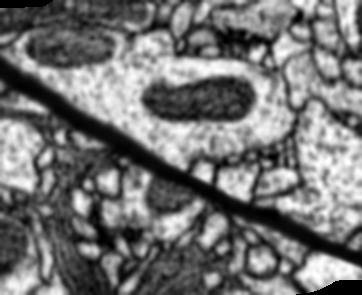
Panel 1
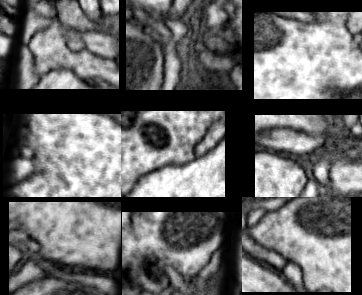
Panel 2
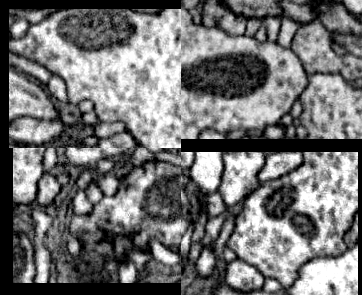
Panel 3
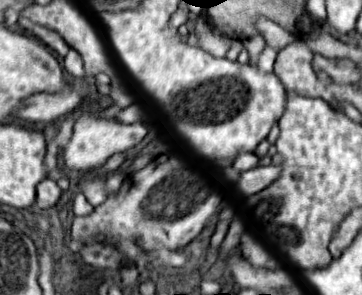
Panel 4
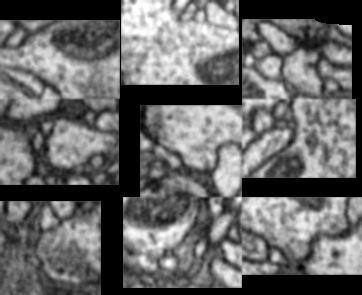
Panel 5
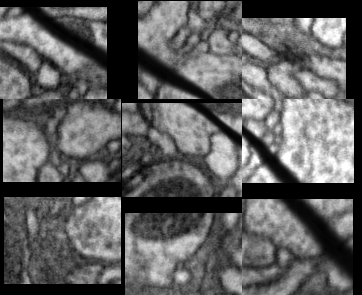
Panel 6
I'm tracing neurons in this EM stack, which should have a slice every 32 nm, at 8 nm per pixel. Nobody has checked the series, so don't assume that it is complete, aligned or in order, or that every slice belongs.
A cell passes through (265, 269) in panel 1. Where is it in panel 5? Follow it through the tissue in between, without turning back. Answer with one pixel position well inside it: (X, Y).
(248, 246)

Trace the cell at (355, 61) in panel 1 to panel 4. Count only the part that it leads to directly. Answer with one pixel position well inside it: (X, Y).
(341, 70)

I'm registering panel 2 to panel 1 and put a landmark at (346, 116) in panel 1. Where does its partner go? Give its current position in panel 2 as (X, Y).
(96, 83)

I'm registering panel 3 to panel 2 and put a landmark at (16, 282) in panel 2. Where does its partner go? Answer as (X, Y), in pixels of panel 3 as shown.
(130, 166)

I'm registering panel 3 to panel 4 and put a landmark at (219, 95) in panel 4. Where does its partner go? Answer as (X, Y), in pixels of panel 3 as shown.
(239, 70)

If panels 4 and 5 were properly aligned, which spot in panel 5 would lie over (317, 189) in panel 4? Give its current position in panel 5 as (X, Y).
(330, 156)

